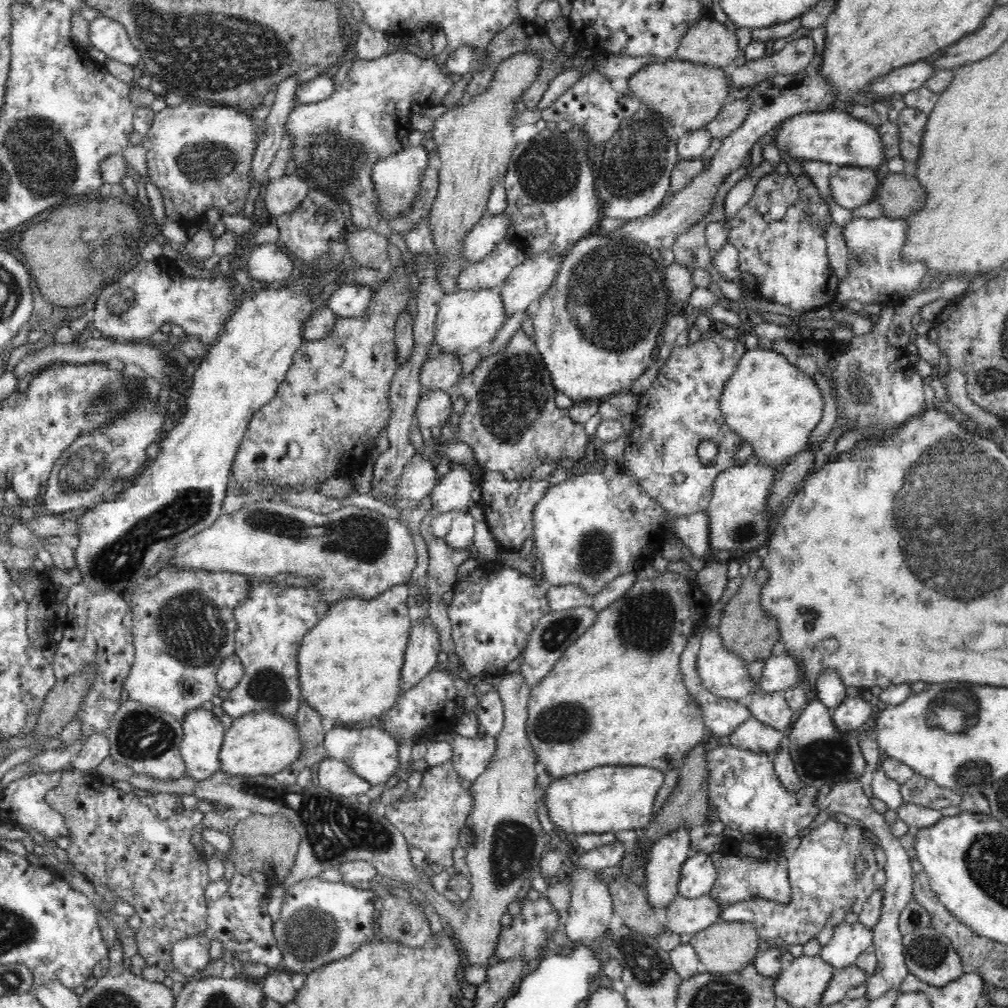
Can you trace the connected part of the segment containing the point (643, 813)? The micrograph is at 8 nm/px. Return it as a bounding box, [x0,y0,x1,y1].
[545,765,666,837]

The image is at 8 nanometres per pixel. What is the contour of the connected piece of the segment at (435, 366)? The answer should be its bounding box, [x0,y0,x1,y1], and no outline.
[422,352,462,390]

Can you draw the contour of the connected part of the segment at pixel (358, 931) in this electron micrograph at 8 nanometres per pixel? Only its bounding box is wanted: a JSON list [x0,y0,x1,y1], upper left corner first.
[273,877,375,975]

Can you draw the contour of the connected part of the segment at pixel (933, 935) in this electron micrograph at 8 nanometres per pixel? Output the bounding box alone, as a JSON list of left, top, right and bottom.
[903,927,967,987]

